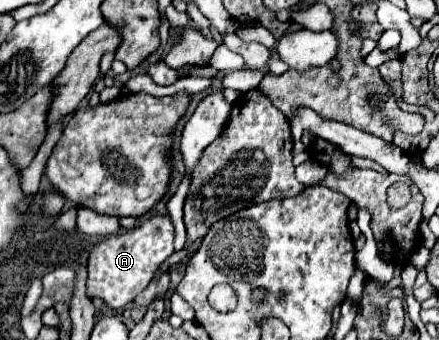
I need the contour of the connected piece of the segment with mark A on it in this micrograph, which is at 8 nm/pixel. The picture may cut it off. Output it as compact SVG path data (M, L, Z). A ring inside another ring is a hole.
M169 214L153 216L135 226L133 230L121 232L119 236L103 238L99 244L93 246L89 254L89 298L99 298L105 306L113 310L125 308L129 302L133 302L137 294L141 294L147 288L157 268L173 254L173 238L175 228Z

